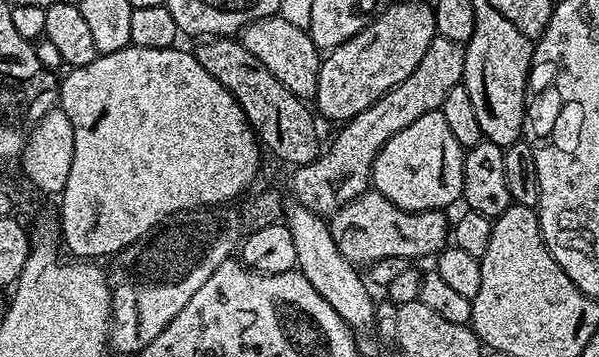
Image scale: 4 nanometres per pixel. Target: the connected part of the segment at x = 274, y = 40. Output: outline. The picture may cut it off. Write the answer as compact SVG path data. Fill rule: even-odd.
M273 16L254 20L244 27L242 41L246 52L250 52L250 56L258 56L258 60L262 60L262 64L270 68L270 72L274 72L274 76L294 92L294 96L315 99L322 51L316 47L307 30L298 28L298 24L290 24L290 20Z

